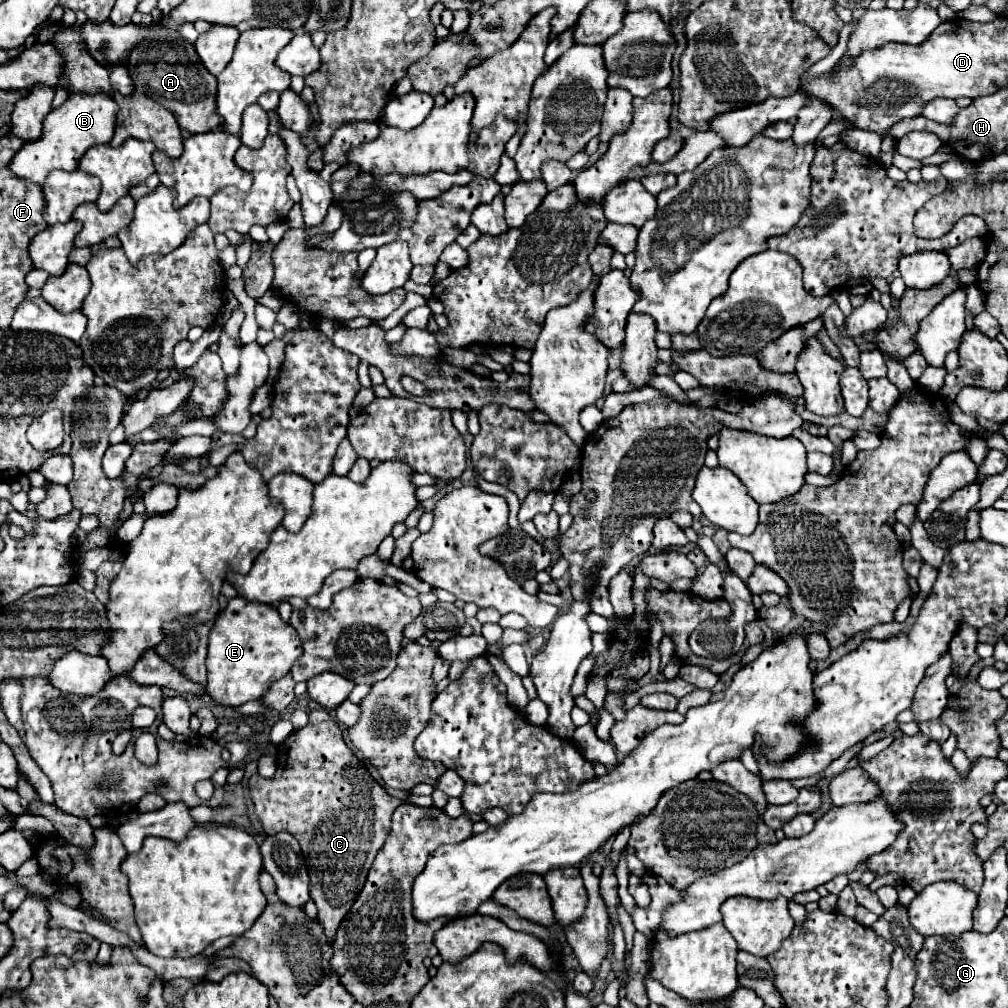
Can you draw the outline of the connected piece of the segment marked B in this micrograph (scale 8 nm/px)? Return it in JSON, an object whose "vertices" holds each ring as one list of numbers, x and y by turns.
{"vertices":[[93,95,93,97,69,97,61,107,53,109,45,121,43,121,43,137,31,143,25,143,23,149,13,157,9,169,21,177,21,179,31,179,35,183,43,183,47,173,53,169,61,171,75,171,81,155,91,147,91,145,101,145,109,143,115,133,117,125,117,109,119,105,113,101,113,95,105,97]]}

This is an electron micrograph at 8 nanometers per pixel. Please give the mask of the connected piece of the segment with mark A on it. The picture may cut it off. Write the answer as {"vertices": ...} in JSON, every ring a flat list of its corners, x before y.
{"vertices":[[161,33,161,37,141,41,131,53,127,63,129,75,135,83,135,91,151,97,165,109,169,109,179,127,189,133,207,133,221,127,221,117,217,117,217,79,201,65,193,43,183,37,173,37,171,33]]}

